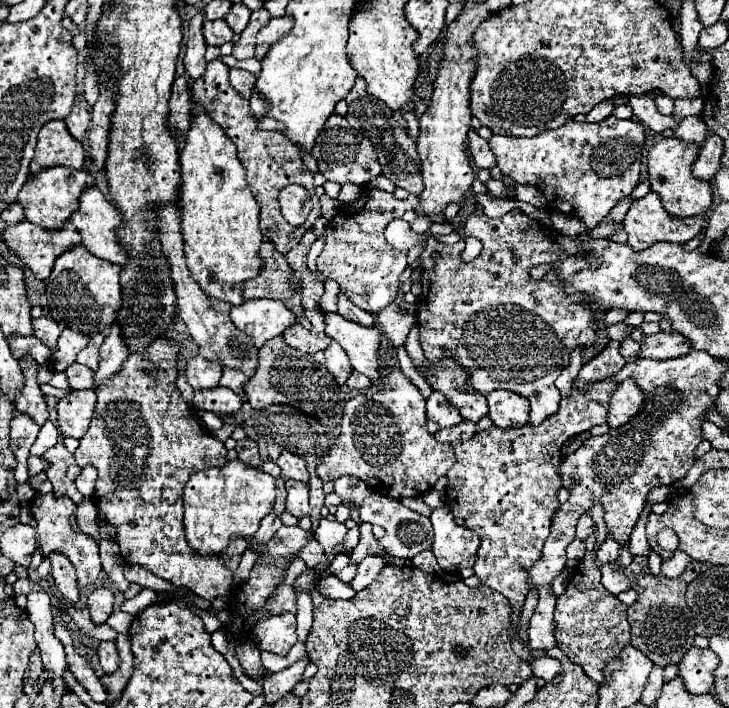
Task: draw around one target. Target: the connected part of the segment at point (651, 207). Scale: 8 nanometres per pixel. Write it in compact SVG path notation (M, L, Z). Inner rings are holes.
M648 193L646 197L632 203L632 207L630 207L630 211L626 213L626 219L624 219L624 229L628 233L628 245L634 251L642 251L642 249L646 249L646 247L650 247L652 243L658 243L658 241L668 241L668 243L682 245L682 243L694 239L704 229L704 217L702 215L688 217L688 219L672 217L662 207L660 197L656 193Z

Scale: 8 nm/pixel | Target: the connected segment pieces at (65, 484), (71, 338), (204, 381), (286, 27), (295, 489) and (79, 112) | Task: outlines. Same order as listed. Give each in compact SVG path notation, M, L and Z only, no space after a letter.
M58 429L58 443L52 449L48 449L42 455L42 459L48 461L48 467L44 469L44 473L46 473L48 481L54 485L54 495L66 495L76 505L80 505L82 503L82 495L76 488L74 479L80 475L82 467L76 465L74 453L70 453L64 447L64 437L62 437L60 429Z
M64 329L62 335L58 337L56 349L50 357L50 369L54 373L66 371L76 361L78 351L82 351L82 347L86 347L88 341L90 341L90 337L86 337L82 333L74 333L72 329Z
M194 355L188 359L186 365L186 381L194 387L194 389L212 389L220 383L220 375L222 375L222 367L218 367L218 363L204 359L202 355Z
M288 15L280 17L280 19L270 19L270 23L264 29L260 29L260 33L258 33L256 59L264 59L266 51L270 49L270 43L276 43L278 39L282 39L282 35L286 35L290 29L292 29L292 23L290 23Z
M286 483L288 491L288 501L286 501L286 511L292 513L294 517L304 517L310 513L308 505L308 485L306 483Z
M74 105L72 113L64 121L68 125L70 135L80 143L86 143L86 131L90 131L90 111L80 105Z

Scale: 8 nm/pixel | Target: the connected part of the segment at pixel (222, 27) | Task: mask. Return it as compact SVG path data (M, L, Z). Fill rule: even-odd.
M218 19L218 21L204 21L204 27L202 27L202 33L204 33L204 39L206 39L206 45L224 45L224 43L230 43L234 33L232 29L228 27L228 23L224 19Z

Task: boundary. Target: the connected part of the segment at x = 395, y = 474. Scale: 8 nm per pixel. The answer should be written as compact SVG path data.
M388 351L388 381L378 391L366 391L346 403L342 431L336 445L322 457L316 473L323 482L336 481L342 475L356 475L368 487L378 487L390 499L420 497L446 475L454 465L454 449L440 443L426 429L426 401L422 393L400 371L396 351Z

